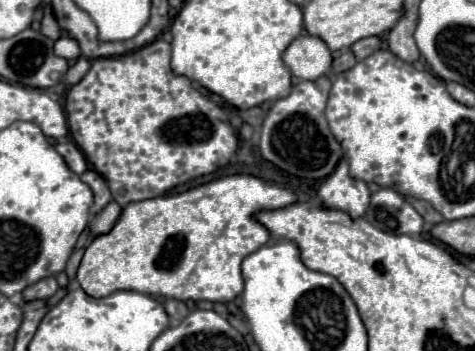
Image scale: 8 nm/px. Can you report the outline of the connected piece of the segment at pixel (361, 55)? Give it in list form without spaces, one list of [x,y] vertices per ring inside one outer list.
[[[367,37],[367,39],[357,41],[351,49],[353,49],[353,53],[355,53],[357,61],[363,61],[363,59],[365,59],[365,57],[369,57],[371,53],[375,53],[375,51],[379,49],[379,45],[381,45],[379,37]]]

